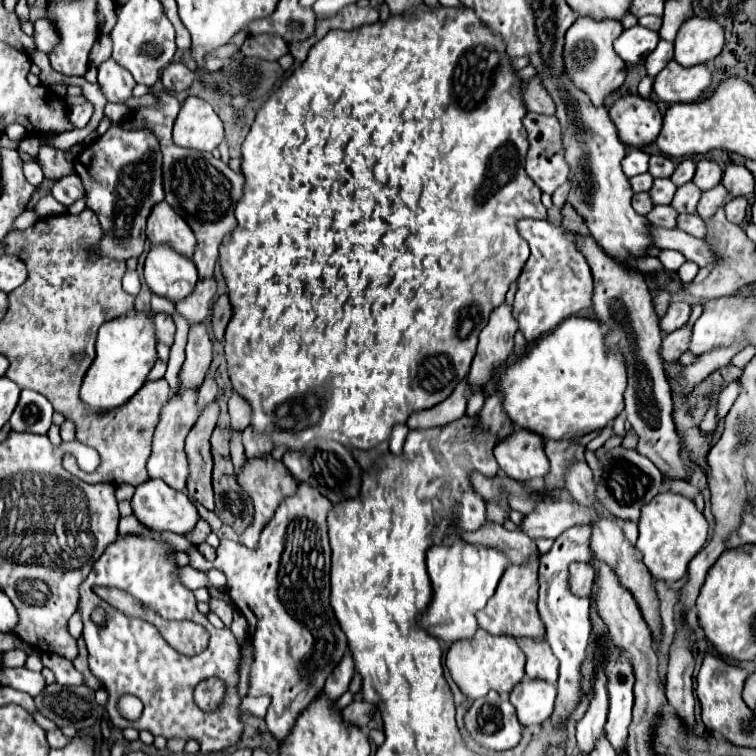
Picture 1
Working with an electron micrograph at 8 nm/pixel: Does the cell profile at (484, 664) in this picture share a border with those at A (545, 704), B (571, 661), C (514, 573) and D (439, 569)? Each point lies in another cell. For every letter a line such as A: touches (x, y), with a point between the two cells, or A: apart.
A: touches (513, 687)
B: apart
C: touches (496, 635)
D: touches (469, 638)

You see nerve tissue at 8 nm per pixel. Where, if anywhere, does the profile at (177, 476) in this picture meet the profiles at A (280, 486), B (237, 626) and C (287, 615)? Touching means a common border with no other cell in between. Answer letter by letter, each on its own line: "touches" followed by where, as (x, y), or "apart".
A: apart
B: apart
C: apart

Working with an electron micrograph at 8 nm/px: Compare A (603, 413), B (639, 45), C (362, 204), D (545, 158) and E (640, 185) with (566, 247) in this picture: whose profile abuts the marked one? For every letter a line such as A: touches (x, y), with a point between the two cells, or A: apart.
A: touches (552, 329)
B: apart
C: touches (525, 240)
D: apart
E: apart

